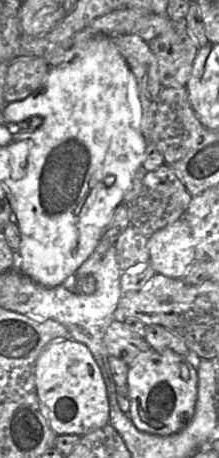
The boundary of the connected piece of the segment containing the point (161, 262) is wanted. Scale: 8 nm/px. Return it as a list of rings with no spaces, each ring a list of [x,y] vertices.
[[[185,218],[149,237],[150,263],[157,273],[182,278],[195,260],[194,239]]]

